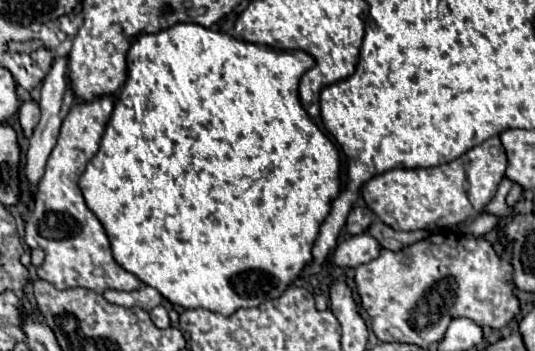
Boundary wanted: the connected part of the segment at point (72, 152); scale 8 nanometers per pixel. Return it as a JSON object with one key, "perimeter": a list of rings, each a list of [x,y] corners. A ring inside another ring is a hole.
{"perimeter":[[[115,95],[95,97],[93,101],[75,101],[61,125],[55,149],[47,159],[45,173],[37,185],[35,209],[25,223],[25,243],[31,249],[43,249],[45,259],[37,269],[39,279],[53,283],[57,289],[85,287],[103,293],[105,289],[135,291],[143,283],[129,271],[117,265],[111,255],[111,245],[101,221],[87,207],[79,189],[79,175],[99,151],[105,125],[111,117]]]}

